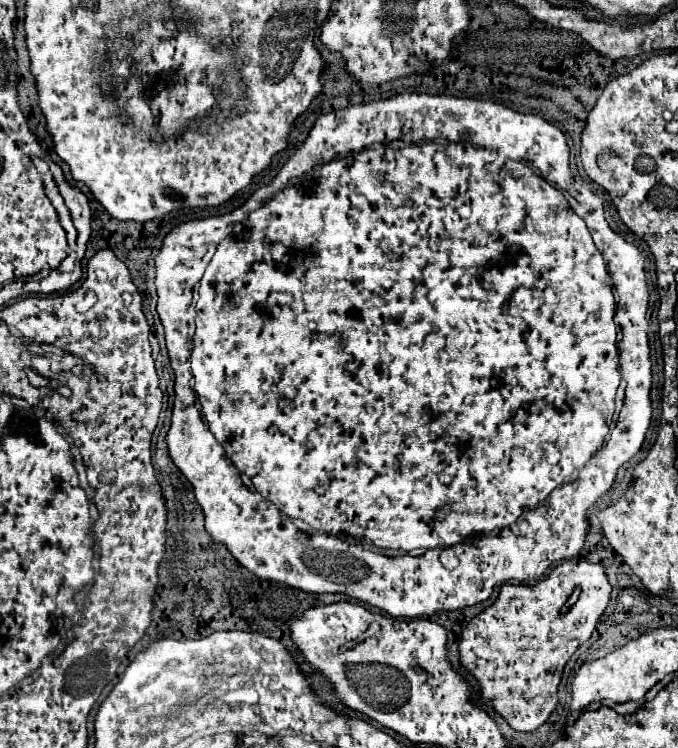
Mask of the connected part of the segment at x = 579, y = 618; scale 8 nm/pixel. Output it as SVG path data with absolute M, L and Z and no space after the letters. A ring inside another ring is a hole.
M584 559L564 561L534 585L503 584L500 597L468 623L460 639L462 665L478 679L482 701L486 705L492 705L496 713L500 713L512 729L534 731L556 709L558 683L562 679L564 665L574 655L578 645L590 639L600 615L606 611L610 603L610 593L612 593L612 585L608 583L602 565L588 563ZM576 587L580 587L580 593L576 599L572 599Z

